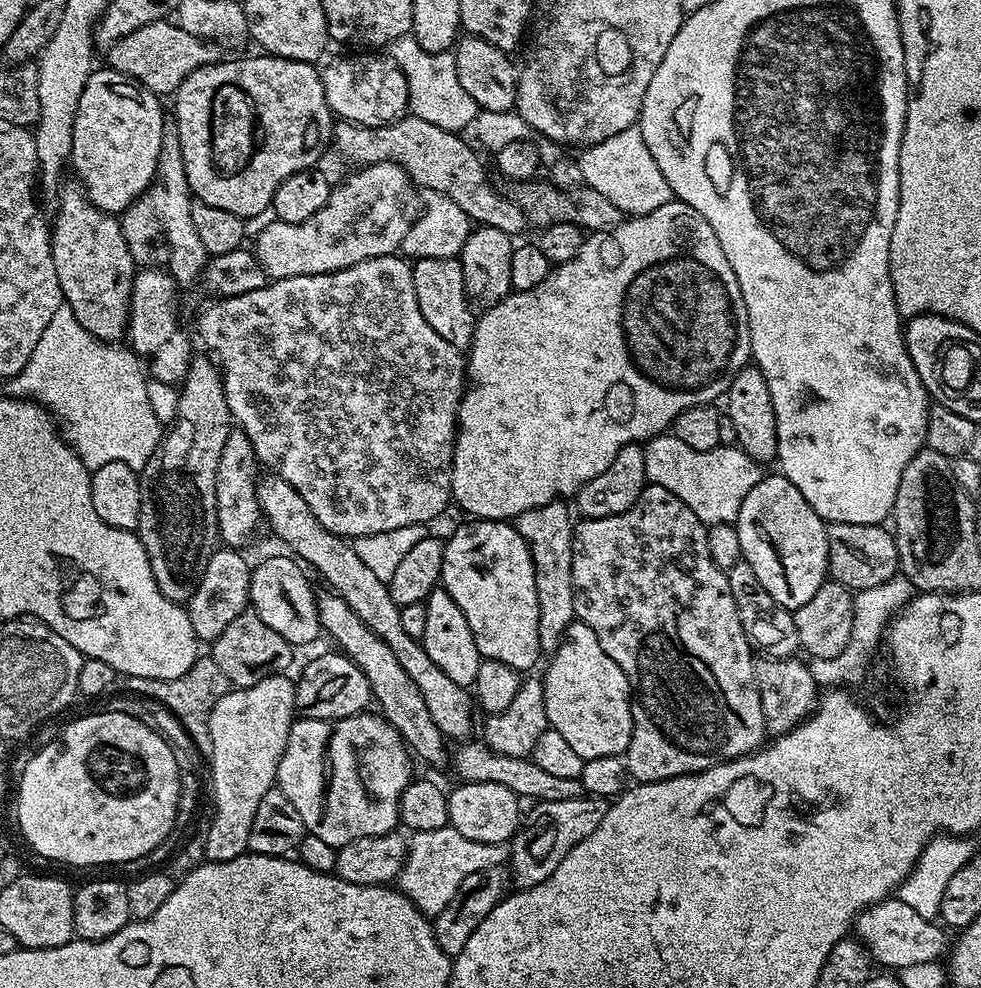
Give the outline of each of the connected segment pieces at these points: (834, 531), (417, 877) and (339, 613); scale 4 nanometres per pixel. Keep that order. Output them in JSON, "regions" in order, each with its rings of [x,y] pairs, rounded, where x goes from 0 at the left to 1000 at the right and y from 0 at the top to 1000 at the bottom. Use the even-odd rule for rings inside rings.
{"regions":[[[[848,530],[844,535],[844,581],[851,590],[878,599],[894,595],[917,579],[912,541],[896,530]]],[[[459,836],[451,840],[426,842],[419,847],[416,866],[406,888],[406,898],[419,909],[427,923],[443,929],[451,921],[455,921],[455,917],[459,917],[463,905],[467,905],[467,897],[471,897],[479,885],[487,885],[496,879],[509,879],[519,866],[518,854],[483,852],[483,848],[475,848]]],[[[337,597],[327,598],[322,605],[326,635],[339,648],[341,655],[350,663],[355,664],[373,682],[379,695],[379,706],[386,724],[396,729],[408,741],[413,753],[427,767],[438,775],[451,775],[459,769],[459,759],[455,755],[455,746],[442,735],[442,727],[438,727],[438,719],[434,719],[434,711],[430,702],[426,702],[426,694],[414,678],[410,678],[406,666],[402,666],[402,658],[361,621],[361,617],[353,611],[345,600]]]]}

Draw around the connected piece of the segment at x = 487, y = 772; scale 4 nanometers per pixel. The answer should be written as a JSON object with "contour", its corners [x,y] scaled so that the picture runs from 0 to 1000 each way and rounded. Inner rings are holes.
{"contour":[[[473,751],[463,761],[463,773],[465,769],[465,781],[468,788],[473,791],[508,791],[531,808],[539,806],[542,812],[556,810],[557,812],[573,812],[574,810],[589,810],[596,805],[595,797],[591,789],[585,787],[569,787],[552,779],[541,767],[520,767],[516,763],[508,763],[499,759],[492,751]]]}

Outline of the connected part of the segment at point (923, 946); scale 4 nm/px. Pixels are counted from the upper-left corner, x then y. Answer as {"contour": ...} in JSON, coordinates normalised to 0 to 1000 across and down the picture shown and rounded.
{"contour":[[[915,909],[897,911],[893,915],[885,916],[873,928],[871,943],[890,973],[894,977],[902,976],[905,979],[902,981],[905,982],[916,982],[937,976],[953,977],[954,971],[958,967],[959,971],[968,960],[968,947],[967,951],[965,947],[967,944],[957,934],[940,929],[936,921],[924,917],[924,913]]]}

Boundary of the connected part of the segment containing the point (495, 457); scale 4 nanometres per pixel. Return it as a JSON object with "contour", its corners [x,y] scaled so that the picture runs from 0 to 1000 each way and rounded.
{"contour":[[[688,200],[679,204],[679,209],[671,209],[671,213],[663,213],[663,217],[636,221],[630,229],[619,231],[617,235],[602,236],[596,242],[593,253],[589,253],[581,265],[566,268],[548,289],[531,296],[521,295],[515,304],[510,304],[503,312],[492,313],[485,326],[480,351],[485,352],[486,357],[478,355],[475,360],[477,386],[469,405],[469,424],[465,434],[461,506],[469,509],[470,516],[478,518],[478,523],[515,528],[565,505],[586,503],[588,496],[601,488],[601,484],[610,484],[610,480],[614,480],[614,476],[626,468],[630,455],[639,449],[660,447],[667,441],[680,438],[691,419],[699,415],[717,409],[729,410],[730,404],[733,401],[735,404],[741,398],[748,383],[764,371],[767,364],[765,326],[752,281],[748,281],[748,273],[744,273],[740,257],[736,257],[736,249],[728,233],[724,233],[724,225],[720,225],[720,221],[716,221],[707,209],[696,206]]]}

